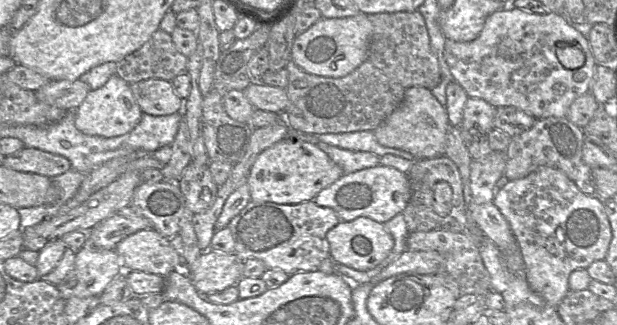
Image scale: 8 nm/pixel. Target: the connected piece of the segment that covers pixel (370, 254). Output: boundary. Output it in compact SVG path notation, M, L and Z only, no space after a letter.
M358 217L352 221L340 221L327 232L326 238L333 260L359 271L367 271L378 266L394 247L394 239L384 225L367 217Z

